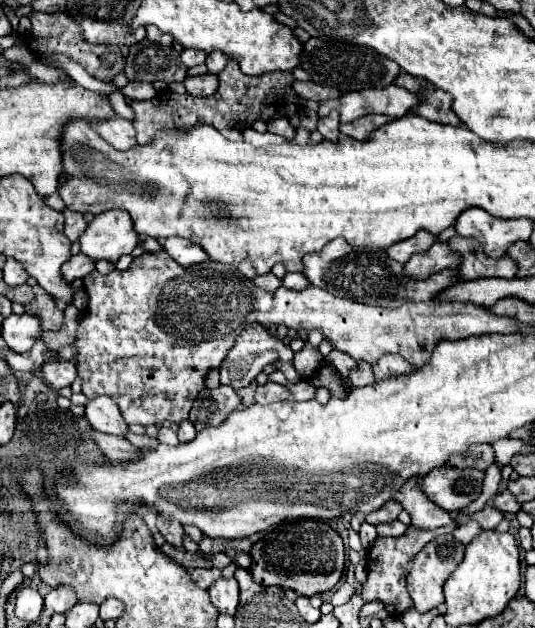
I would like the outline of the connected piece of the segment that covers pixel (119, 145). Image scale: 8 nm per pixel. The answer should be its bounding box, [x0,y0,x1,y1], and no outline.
[93,116,137,150]

